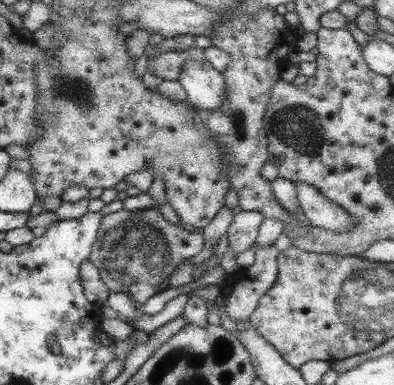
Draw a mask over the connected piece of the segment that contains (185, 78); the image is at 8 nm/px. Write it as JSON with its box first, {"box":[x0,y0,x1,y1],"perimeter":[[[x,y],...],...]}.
{"box":[178,62,227,111],"perimeter":[[[186,62],[178,82],[186,91],[187,103],[190,106],[213,111],[225,101],[227,92],[224,75],[207,62]]]}

